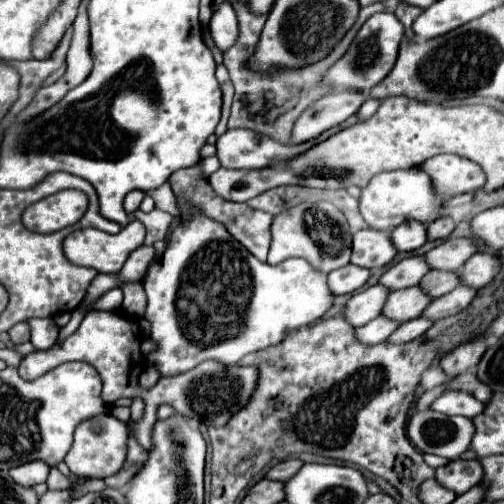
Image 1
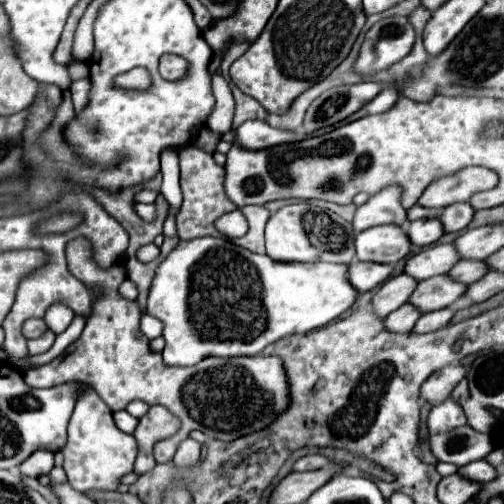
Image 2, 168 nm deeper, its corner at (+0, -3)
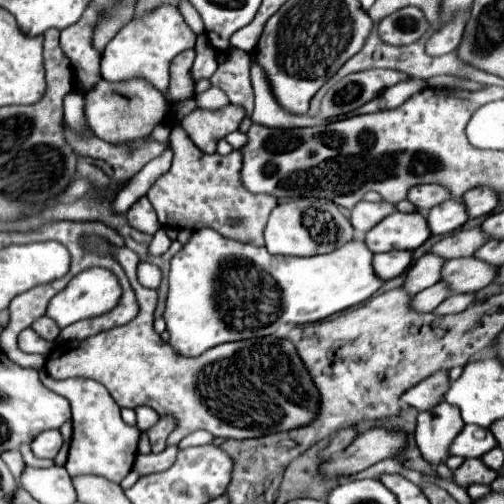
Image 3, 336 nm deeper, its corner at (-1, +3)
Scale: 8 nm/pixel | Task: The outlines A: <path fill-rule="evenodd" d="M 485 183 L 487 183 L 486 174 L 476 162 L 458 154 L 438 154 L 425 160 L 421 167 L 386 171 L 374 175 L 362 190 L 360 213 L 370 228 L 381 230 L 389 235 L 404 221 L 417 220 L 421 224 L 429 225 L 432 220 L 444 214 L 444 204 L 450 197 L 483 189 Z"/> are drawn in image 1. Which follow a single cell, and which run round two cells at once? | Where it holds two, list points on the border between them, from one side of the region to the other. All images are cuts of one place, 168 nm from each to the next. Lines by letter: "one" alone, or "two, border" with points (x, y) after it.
A: two, border (420, 169), (427, 173), (434, 184), (434, 188), (440, 194), (449, 197)

